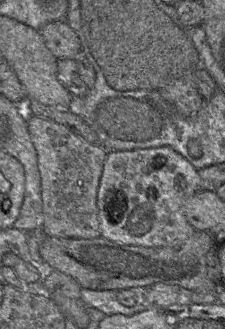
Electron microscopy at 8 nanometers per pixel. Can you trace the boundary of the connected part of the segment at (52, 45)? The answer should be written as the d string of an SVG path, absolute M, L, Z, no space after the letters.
M54 21L38 30L47 48L57 59L75 59L82 51L77 32L64 21Z

